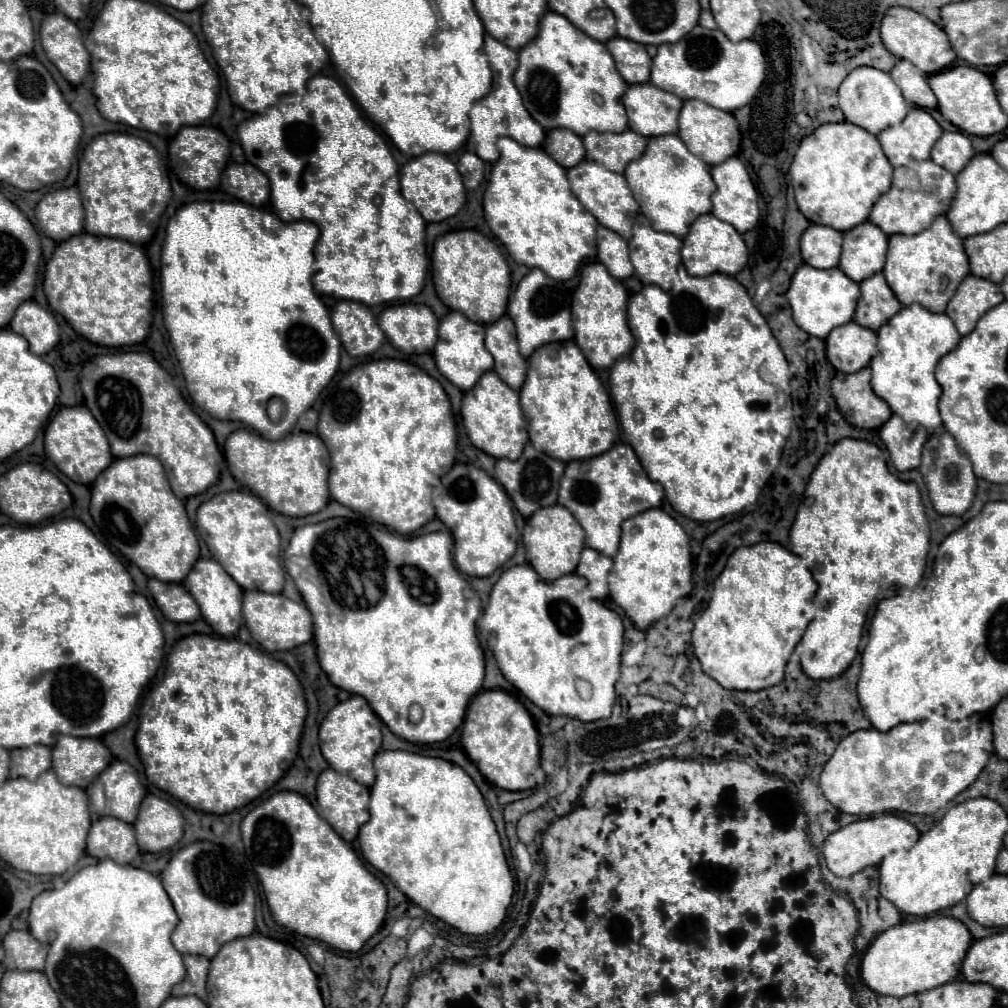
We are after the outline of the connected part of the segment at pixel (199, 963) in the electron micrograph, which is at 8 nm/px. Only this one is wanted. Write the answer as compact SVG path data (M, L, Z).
M184 954L186 978L172 988L172 996L196 994L198 998L206 998L206 976L210 968L210 960L206 956Z

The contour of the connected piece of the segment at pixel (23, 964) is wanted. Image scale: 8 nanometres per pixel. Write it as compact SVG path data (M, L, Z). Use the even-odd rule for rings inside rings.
M10 930L4 936L4 950L6 956L10 956L18 970L42 970L44 958L48 950L32 938L28 930Z

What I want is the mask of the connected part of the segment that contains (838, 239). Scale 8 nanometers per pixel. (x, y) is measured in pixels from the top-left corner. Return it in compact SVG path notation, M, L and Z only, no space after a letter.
M810 224L800 240L804 262L824 270L838 266L840 248L842 248L842 232L830 226Z

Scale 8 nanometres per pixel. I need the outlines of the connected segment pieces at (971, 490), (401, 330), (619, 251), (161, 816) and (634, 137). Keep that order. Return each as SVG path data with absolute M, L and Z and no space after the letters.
M946 430L932 432L930 438L926 440L920 472L928 486L928 496L932 500L932 506L938 514L960 516L972 506L972 500L976 494L976 476L972 472L972 462L956 448L954 438Z
M392 304L382 310L378 324L392 346L404 354L432 352L438 338L438 318L426 304Z
M598 226L598 260L618 280L628 278L634 272L628 258L628 242L604 226Z
M148 794L140 806L134 830L140 850L162 852L182 838L184 816L168 800Z
M624 130L620 134L614 132L588 132L584 138L586 158L602 164L604 168L622 174L628 162L640 158L646 150L646 136L636 134L632 130Z

